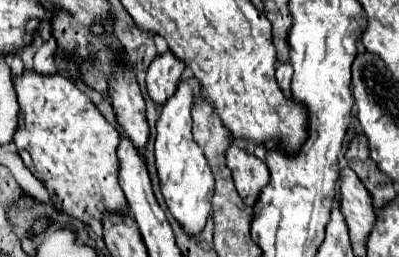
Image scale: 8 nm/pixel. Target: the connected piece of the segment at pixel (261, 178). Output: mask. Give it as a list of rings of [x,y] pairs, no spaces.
[[[230,145],[230,149],[226,151],[226,159],[232,169],[232,179],[234,179],[238,195],[242,197],[244,205],[252,207],[258,199],[260,189],[268,181],[266,163],[236,145]]]

